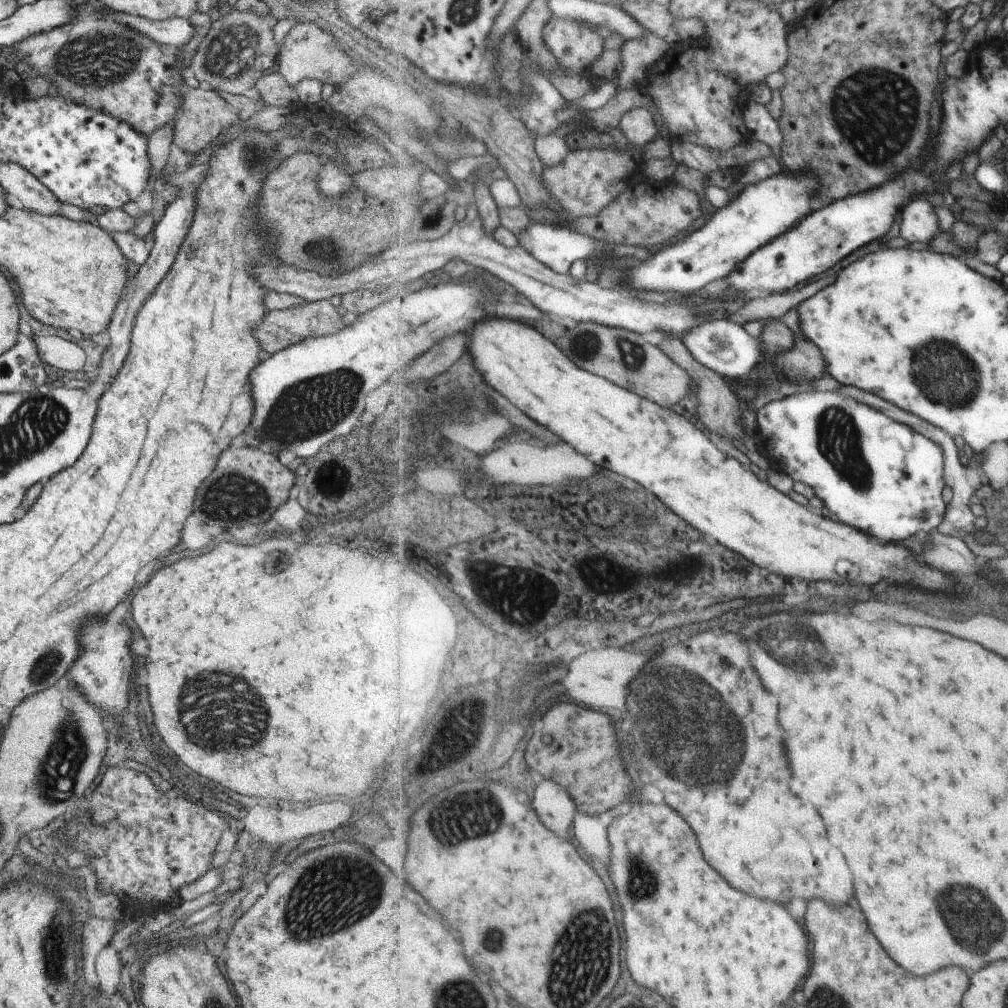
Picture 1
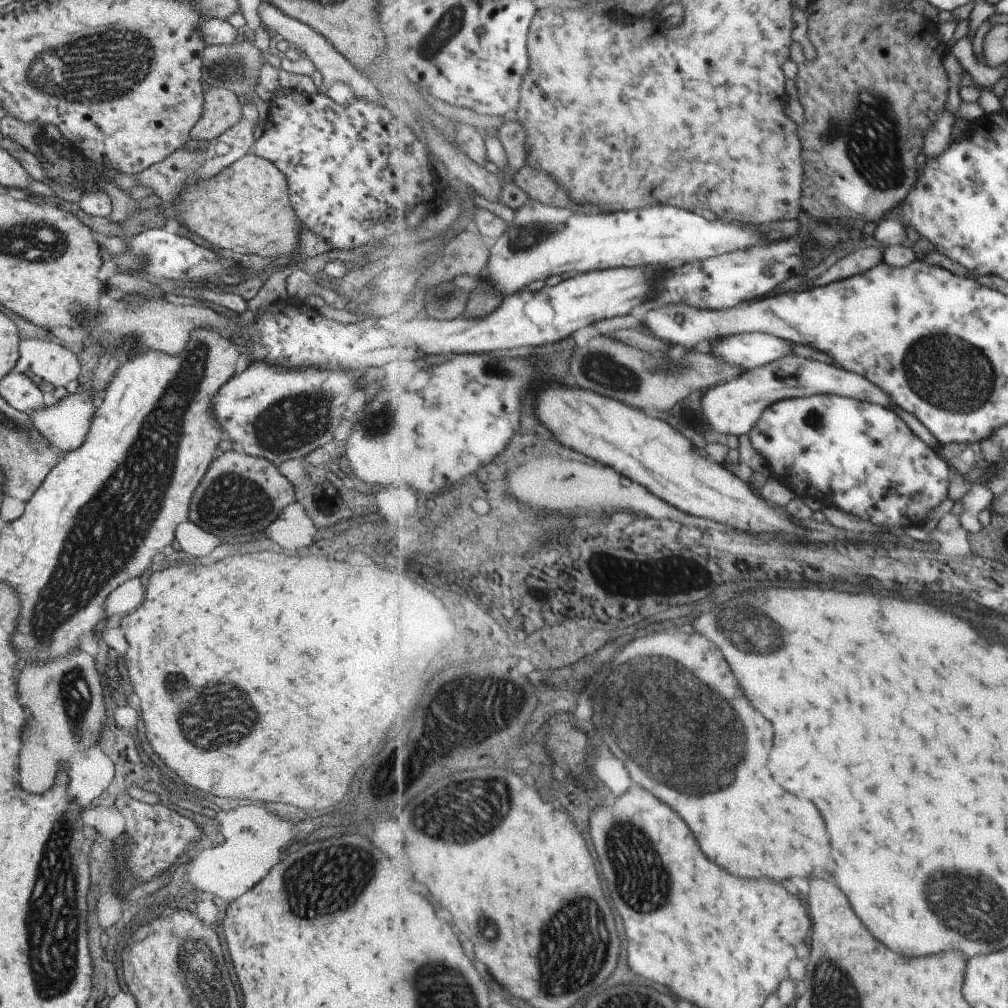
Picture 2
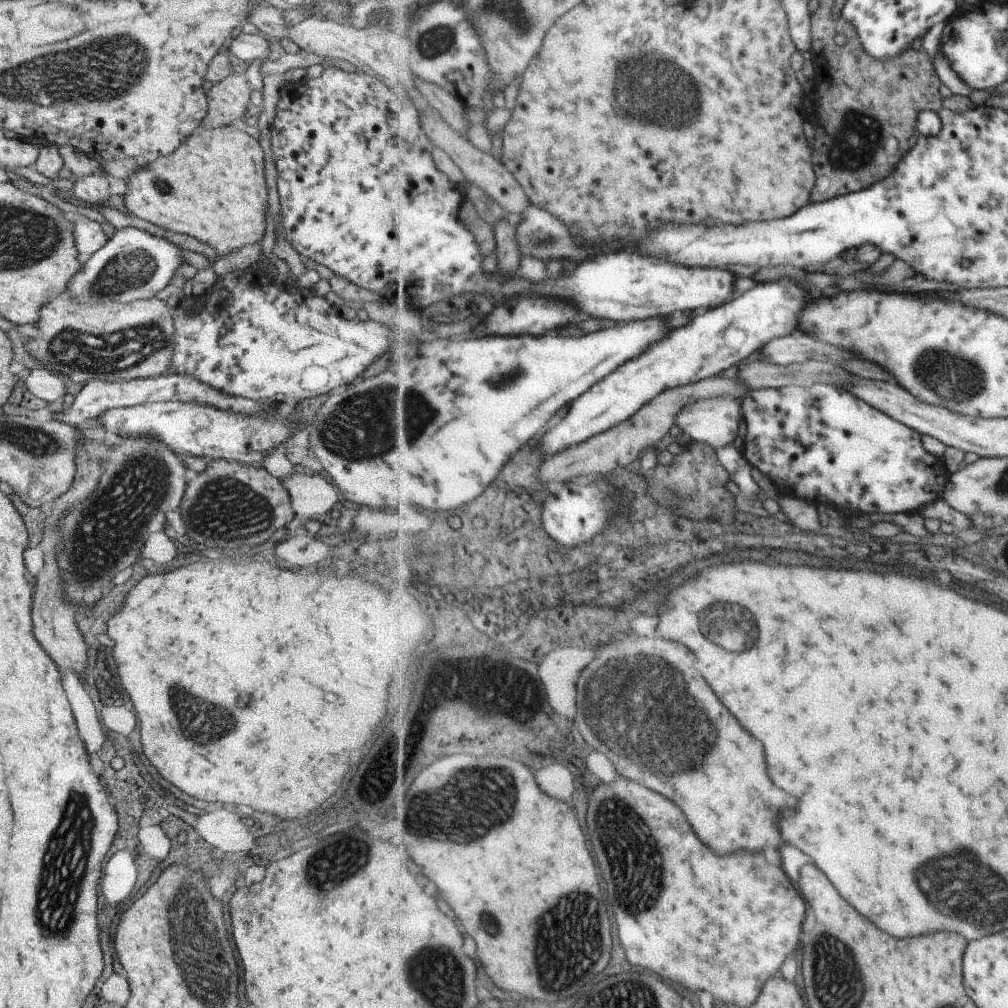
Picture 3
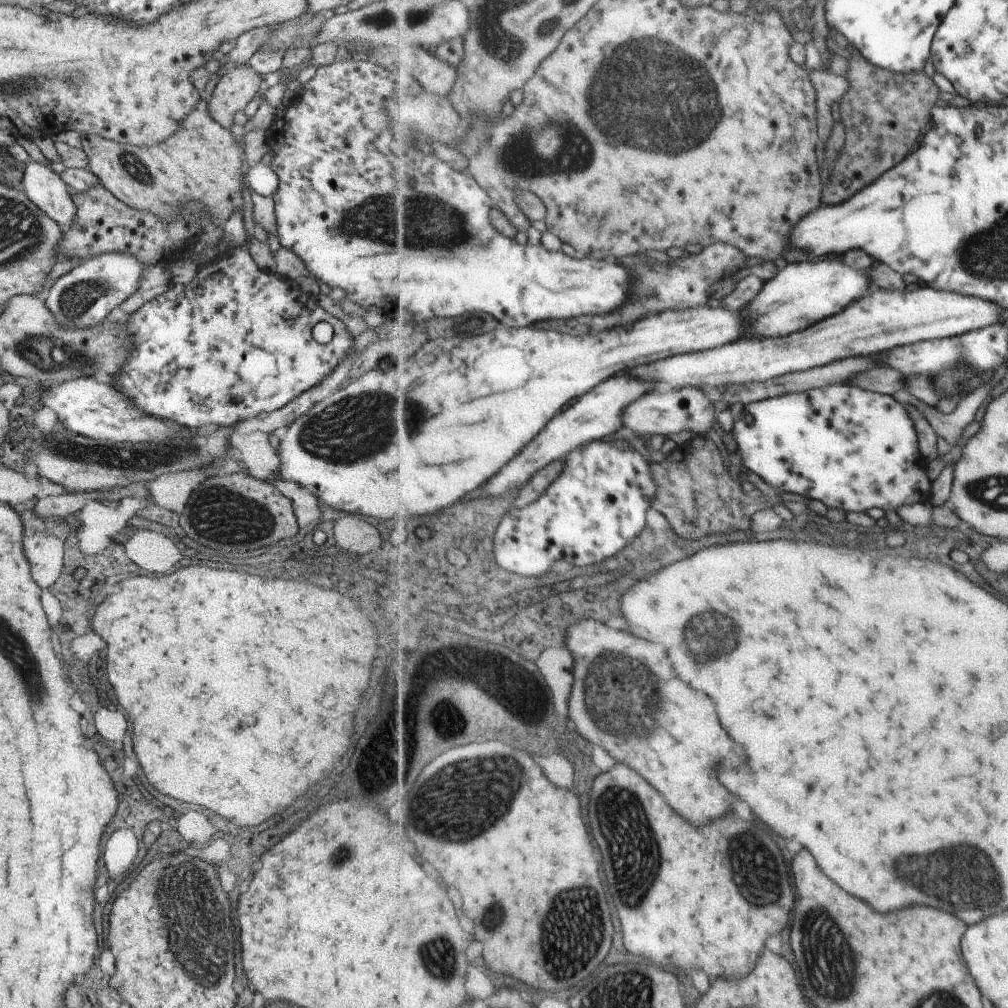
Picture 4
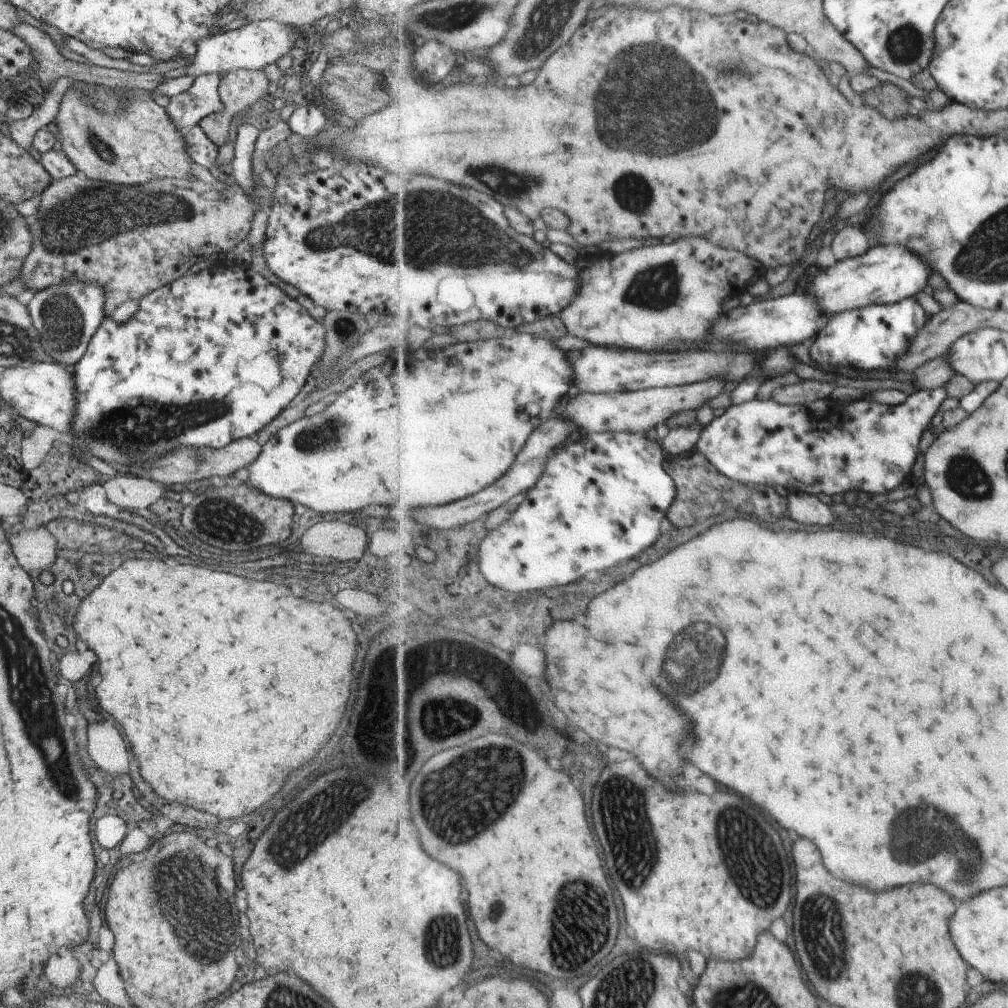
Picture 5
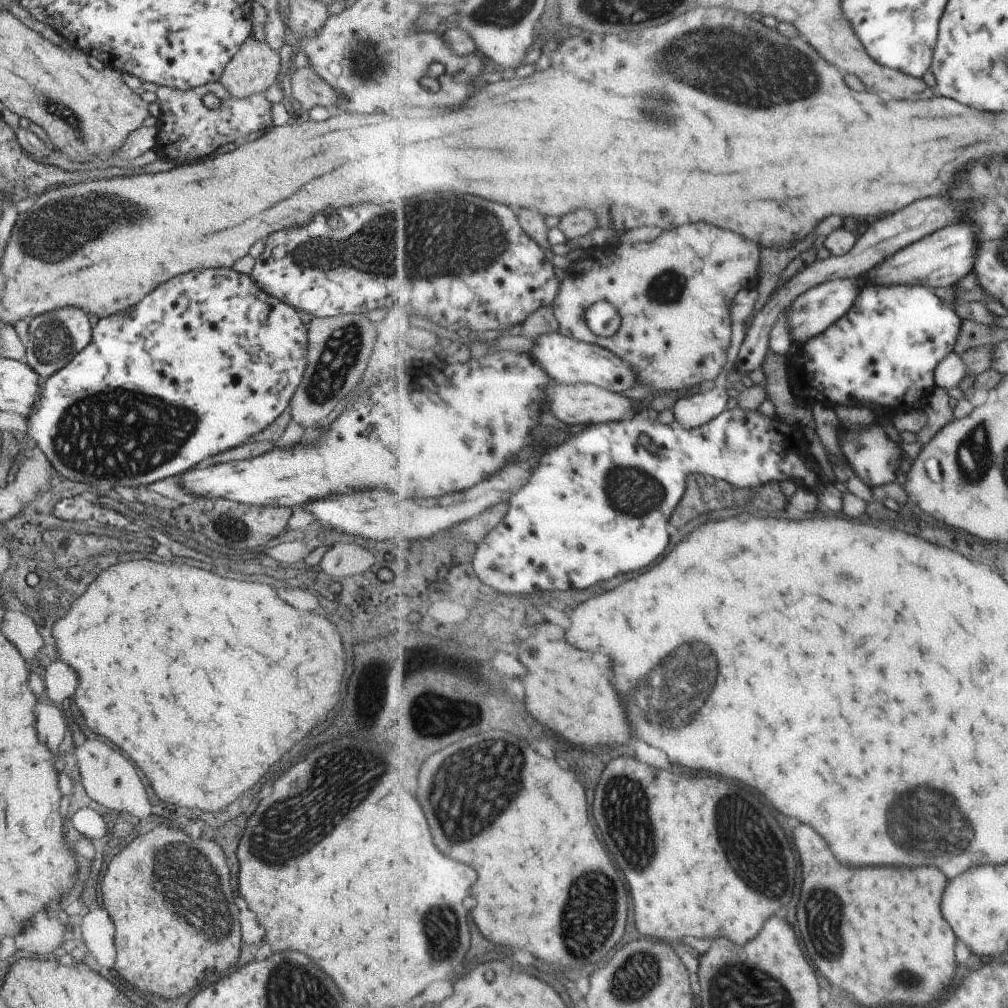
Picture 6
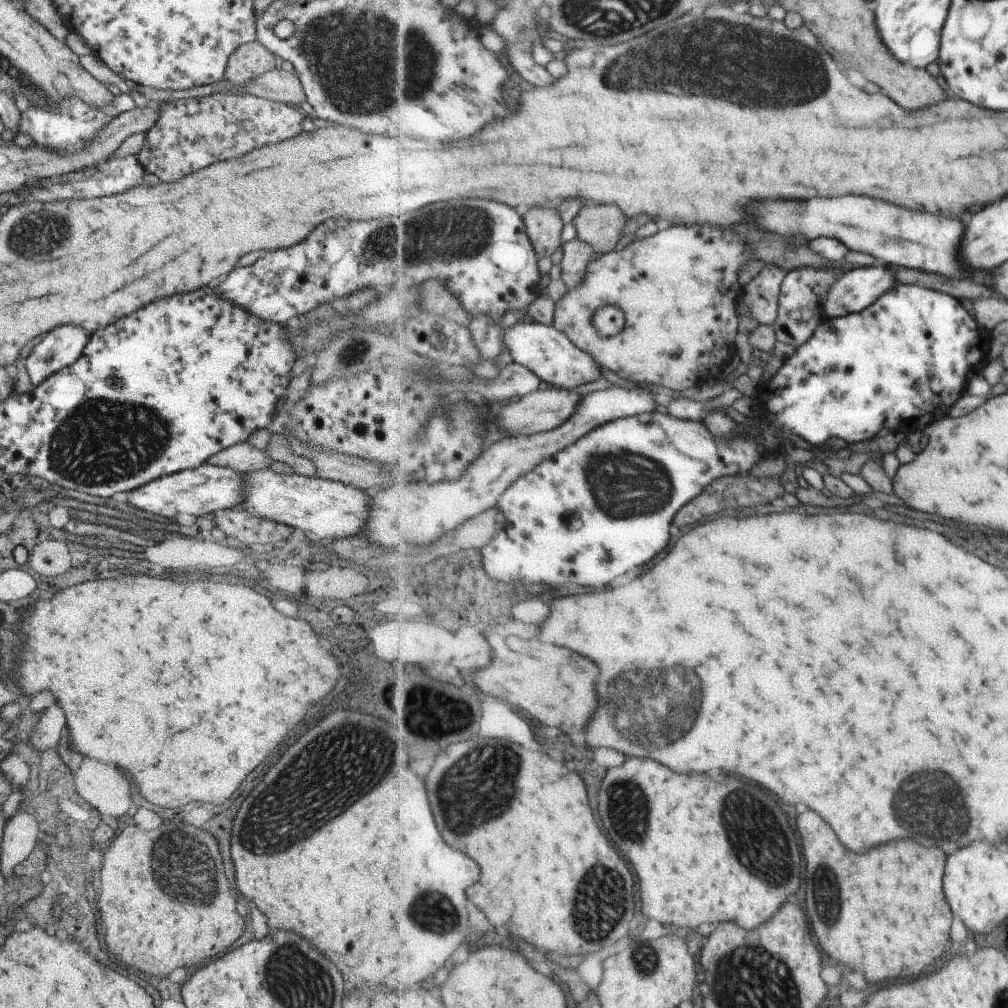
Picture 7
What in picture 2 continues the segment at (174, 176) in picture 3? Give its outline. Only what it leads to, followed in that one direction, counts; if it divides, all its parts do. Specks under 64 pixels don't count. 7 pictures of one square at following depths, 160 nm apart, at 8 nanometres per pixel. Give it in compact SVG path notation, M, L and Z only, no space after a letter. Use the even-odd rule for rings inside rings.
M251 151L210 179L198 176L192 182L181 191L173 207L175 220L189 232L219 250L257 254L267 260L281 256L291 264L297 262L289 256L297 252L301 224L288 199L285 175L273 163Z

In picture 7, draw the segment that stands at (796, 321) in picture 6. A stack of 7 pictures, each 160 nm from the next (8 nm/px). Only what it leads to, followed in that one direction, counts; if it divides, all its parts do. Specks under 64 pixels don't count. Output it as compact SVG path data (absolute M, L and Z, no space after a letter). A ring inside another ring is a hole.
M861 268L842 276L829 287L827 298L821 300L823 312L831 319L863 312L895 284L893 272L887 268Z

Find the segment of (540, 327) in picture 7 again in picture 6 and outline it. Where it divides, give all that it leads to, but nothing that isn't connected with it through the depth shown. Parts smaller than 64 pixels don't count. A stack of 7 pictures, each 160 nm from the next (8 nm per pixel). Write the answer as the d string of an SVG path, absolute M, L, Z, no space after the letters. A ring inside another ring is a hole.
M560 332L537 336L533 348L528 353L535 360L535 364L539 364L557 385L591 384L615 393L640 386L637 374L633 374L633 368L627 362L623 362L617 354L613 354L607 348L567 337Z

